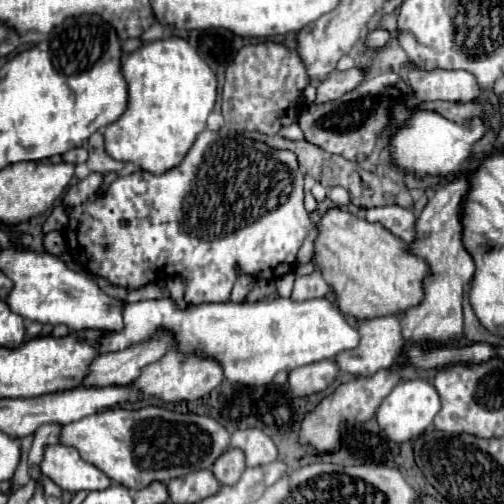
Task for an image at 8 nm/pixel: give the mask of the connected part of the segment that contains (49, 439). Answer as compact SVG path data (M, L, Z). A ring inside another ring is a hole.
M45 424L41 426L35 436L33 436L33 444L31 444L31 450L29 450L29 476L31 480L35 480L35 492L37 492L37 500L41 500L41 470L39 470L39 464L43 460L43 452L49 444L55 444L59 440L59 430L61 426L57 424Z

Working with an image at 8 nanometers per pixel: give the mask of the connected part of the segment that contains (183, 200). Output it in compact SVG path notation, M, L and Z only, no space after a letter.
M205 130L197 136L195 144L191 146L191 150L187 152L187 156L183 158L183 162L163 174L151 174L145 170L137 170L129 176L119 176L115 182L109 184L109 188L105 192L101 192L103 186L103 174L91 174L89 178L85 178L79 184L73 184L67 194L63 196L63 206L65 212L69 216L69 222L63 230L65 238L67 238L67 250L69 254L91 274L103 276L107 280L111 280L113 284L119 286L145 286L149 282L155 280L163 280L169 276L181 276L185 282L185 302L187 304L201 304L201 302L229 302L231 296L231 288L237 280L237 272L235 272L235 264L239 264L239 272L253 276L253 278L263 278L263 280L277 280L287 272L293 272L293 268L297 266L297 252L309 232L309 228L313 226L305 208L303 208L303 176L299 172L299 164L297 158L293 156L293 152L289 150L273 150L267 144L249 140L241 134L235 132L211 132Z

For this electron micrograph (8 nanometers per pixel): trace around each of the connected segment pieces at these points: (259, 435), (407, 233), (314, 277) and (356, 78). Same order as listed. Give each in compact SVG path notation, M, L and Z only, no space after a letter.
M259 428L237 430L231 434L231 446L241 448L247 456L247 466L261 466L275 462L279 452L275 442Z
M383 206L383 208L369 208L365 210L365 218L369 222L379 222L391 234L395 234L403 242L413 240L413 220L415 214L401 206Z
M313 272L309 276L301 276L295 280L295 288L293 288L293 294L291 298L297 300L297 302L303 302L303 300L313 300L313 298L323 298L331 288L327 286L327 282L323 280L321 272Z
M351 68L345 72L331 72L321 84L317 84L317 96L327 96L325 100L333 100L337 96L343 96L345 92L351 92L361 80L365 72L359 68Z

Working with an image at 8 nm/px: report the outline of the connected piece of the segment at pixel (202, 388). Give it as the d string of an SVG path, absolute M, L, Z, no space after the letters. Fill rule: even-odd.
M169 350L161 360L147 364L141 370L139 378L129 384L129 388L137 388L143 396L155 396L165 402L177 402L177 400L197 400L209 394L221 382L223 382L223 372L215 360L199 358L199 356L183 358L177 350Z

